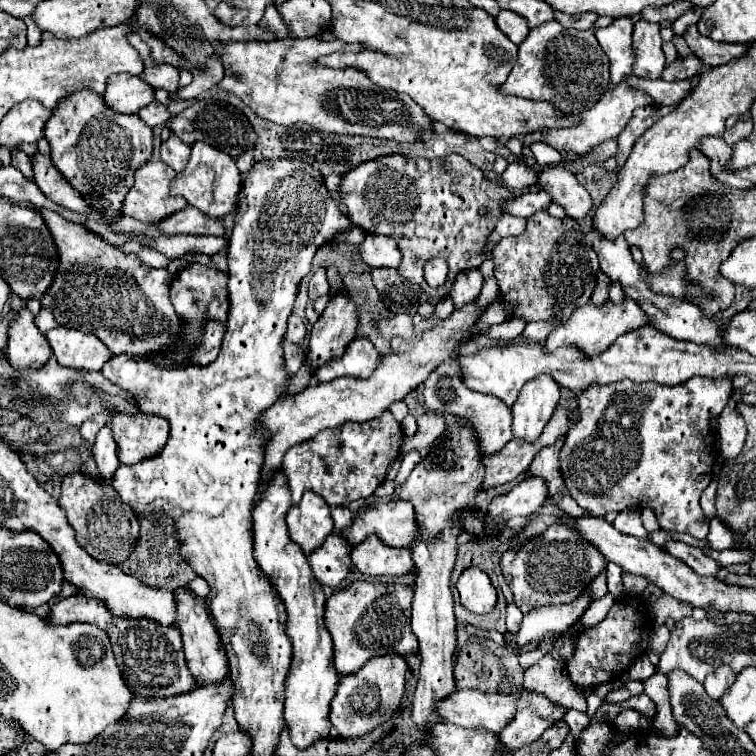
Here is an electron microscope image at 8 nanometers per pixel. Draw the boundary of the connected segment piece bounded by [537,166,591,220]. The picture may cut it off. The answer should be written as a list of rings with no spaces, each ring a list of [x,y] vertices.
[[[551,166],[539,172],[537,184],[553,196],[553,202],[561,204],[569,218],[585,218],[591,210],[589,192],[577,182],[575,174],[563,166]]]

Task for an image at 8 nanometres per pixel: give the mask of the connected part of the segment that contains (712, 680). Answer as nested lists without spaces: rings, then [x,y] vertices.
[[[721,664],[713,672],[709,672],[709,676],[705,678],[705,682],[703,682],[705,692],[711,698],[721,698],[731,688],[731,684],[735,682],[735,678],[737,678],[737,672],[733,672],[729,664]]]

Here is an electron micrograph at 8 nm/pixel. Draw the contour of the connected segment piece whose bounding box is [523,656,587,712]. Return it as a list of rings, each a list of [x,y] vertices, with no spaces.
[[[545,656],[525,672],[523,688],[527,692],[541,694],[557,704],[563,704],[565,708],[587,712],[583,692],[569,680],[563,664],[553,656]]]

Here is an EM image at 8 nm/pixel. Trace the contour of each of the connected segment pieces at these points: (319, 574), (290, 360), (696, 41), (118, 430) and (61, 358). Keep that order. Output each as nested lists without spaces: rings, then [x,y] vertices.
[[[329,534],[321,548],[313,550],[309,556],[309,564],[313,570],[313,576],[321,586],[335,588],[353,568],[349,560],[351,546],[341,540],[339,534]]]
[[[283,342],[285,348],[285,360],[287,360],[287,372],[289,376],[293,376],[305,362],[305,350],[299,344],[291,344],[291,342]]]
[[[693,24],[683,32],[683,38],[685,38],[687,46],[691,48],[693,56],[697,56],[703,64],[707,64],[711,68],[727,64],[729,60],[747,52],[745,44],[717,44],[709,38],[701,36]]]
[[[143,412],[115,414],[109,426],[119,448],[119,460],[127,466],[153,458],[169,438],[167,420]]]
[[[61,326],[49,330],[47,340],[57,362],[67,368],[101,370],[103,364],[113,356],[95,336]]]

